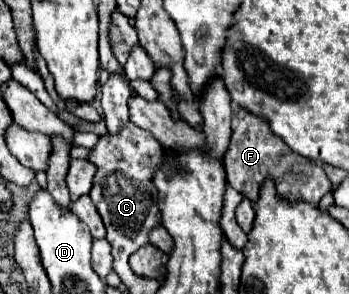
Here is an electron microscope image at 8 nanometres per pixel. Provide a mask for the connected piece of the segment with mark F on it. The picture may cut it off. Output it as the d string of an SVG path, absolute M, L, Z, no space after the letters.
M235 107L235 119L237 119L237 123L233 129L231 145L223 157L223 165L225 165L229 185L233 189L237 189L243 197L255 201L261 183L267 177L273 177L275 185L277 185L277 193L281 197L289 199L291 203L303 199L311 205L319 205L319 199L331 191L331 181L325 175L323 165L293 153L285 145L285 141L271 131L267 119L253 115L243 107Z

